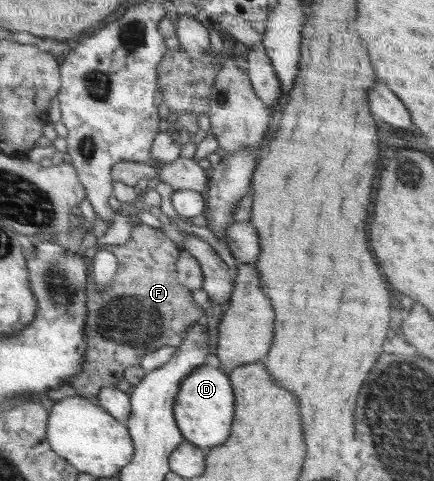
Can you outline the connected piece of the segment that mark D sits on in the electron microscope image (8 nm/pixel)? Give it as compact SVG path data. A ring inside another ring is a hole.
M204 363L181 380L173 402L173 415L184 440L208 449L222 444L232 430L235 396L227 373Z

